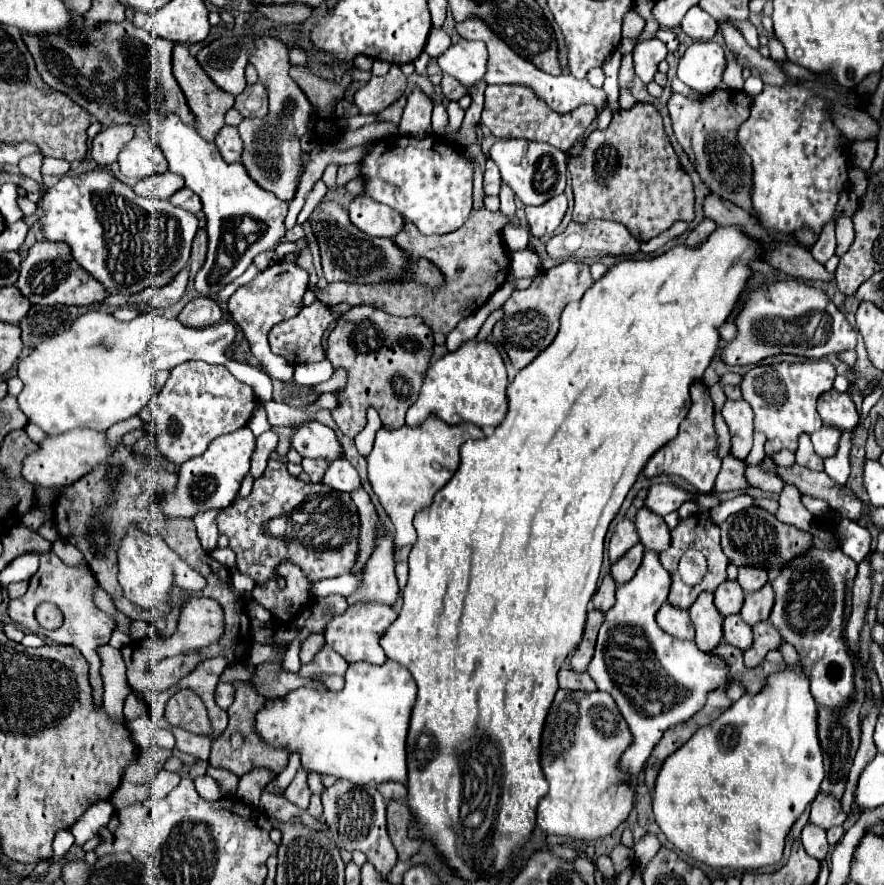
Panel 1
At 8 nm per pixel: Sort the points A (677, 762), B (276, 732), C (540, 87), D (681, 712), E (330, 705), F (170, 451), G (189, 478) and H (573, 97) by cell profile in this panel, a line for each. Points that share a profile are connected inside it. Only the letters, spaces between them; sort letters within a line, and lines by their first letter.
A
B E
C H
D
F
G

